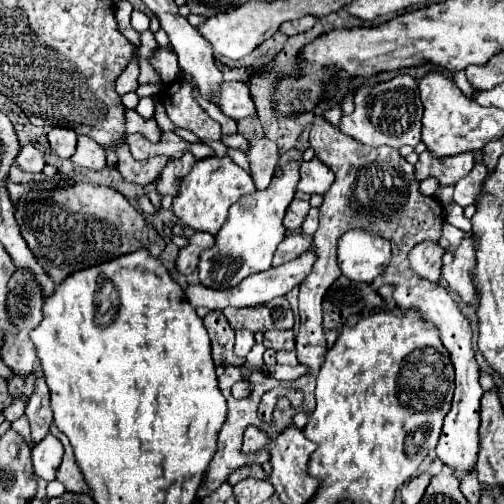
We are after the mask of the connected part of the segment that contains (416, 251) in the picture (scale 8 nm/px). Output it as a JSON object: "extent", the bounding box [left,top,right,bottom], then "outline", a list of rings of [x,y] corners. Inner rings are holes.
{"extent":[408,242,444,282],"outline":[[[422,242],[422,244],[414,246],[408,256],[410,256],[410,268],[418,276],[438,282],[444,248],[440,248],[436,242]]]}

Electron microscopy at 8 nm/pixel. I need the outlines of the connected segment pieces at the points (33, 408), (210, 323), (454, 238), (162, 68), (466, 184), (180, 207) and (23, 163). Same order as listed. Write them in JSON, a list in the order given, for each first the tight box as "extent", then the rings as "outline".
[{"extent":[24,366,52,442],"outline":[[[36,366],[34,374],[38,376],[36,386],[34,386],[34,394],[30,396],[24,414],[30,422],[32,440],[40,442],[48,434],[48,426],[52,422],[52,408],[50,408],[50,392],[48,392],[48,386],[44,382],[44,374],[42,374],[40,366]]]},{"extent":[204,310,246,366],"outline":[[[220,310],[208,312],[204,316],[204,326],[210,334],[216,366],[226,366],[226,364],[240,366],[240,364],[246,362],[244,358],[238,358],[234,354],[234,330],[230,328],[228,320],[224,318],[224,314]]]},{"extent":[442,221,464,252],"outline":[[[444,221],[442,227],[442,236],[447,238],[450,242],[450,246],[445,249],[445,252],[453,252],[461,242],[462,238],[464,237],[464,231],[454,227],[447,221]]]},{"extent":[150,46,180,84],"outline":[[[158,46],[154,56],[150,58],[150,64],[152,64],[152,68],[156,68],[156,72],[164,84],[172,84],[180,74],[178,58],[176,58],[176,52],[172,50],[172,46],[166,46],[166,48]]]},{"extent":[454,162,488,208],"outline":[[[474,162],[474,168],[470,170],[468,176],[464,176],[456,186],[454,186],[454,202],[462,208],[474,204],[478,192],[480,192],[480,186],[482,186],[482,180],[486,178],[488,174],[488,168],[484,162]]]},{"extent":[172,156,256,234],"outline":[[[228,156],[204,158],[204,160],[198,160],[194,164],[190,176],[186,176],[186,180],[182,180],[182,188],[180,188],[180,194],[174,198],[172,212],[184,222],[184,226],[188,226],[196,232],[216,234],[226,220],[228,208],[240,196],[250,194],[254,190],[256,188],[254,188],[250,174],[246,170],[242,170],[238,164],[234,164],[232,158],[228,158]]]},{"extent":[16,146,46,172],"outline":[[[22,146],[16,164],[24,170],[24,172],[42,172],[46,160],[44,154],[36,148],[36,146]]]}]

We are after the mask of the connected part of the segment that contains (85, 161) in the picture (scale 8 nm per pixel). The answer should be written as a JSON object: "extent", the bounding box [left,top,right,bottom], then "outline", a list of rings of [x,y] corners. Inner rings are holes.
{"extent":[72,136,106,170],"outline":[[[78,136],[78,150],[72,156],[72,162],[84,168],[102,170],[106,166],[106,150],[98,142],[86,136]]]}

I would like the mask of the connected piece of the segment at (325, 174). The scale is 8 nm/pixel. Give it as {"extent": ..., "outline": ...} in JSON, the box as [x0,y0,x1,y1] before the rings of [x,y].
{"extent":[298,158,334,196],"outline":[[[312,158],[310,162],[302,164],[302,174],[300,174],[300,182],[298,182],[298,190],[304,194],[320,194],[324,196],[332,182],[334,182],[334,174],[332,170],[322,164],[318,158]]]}

